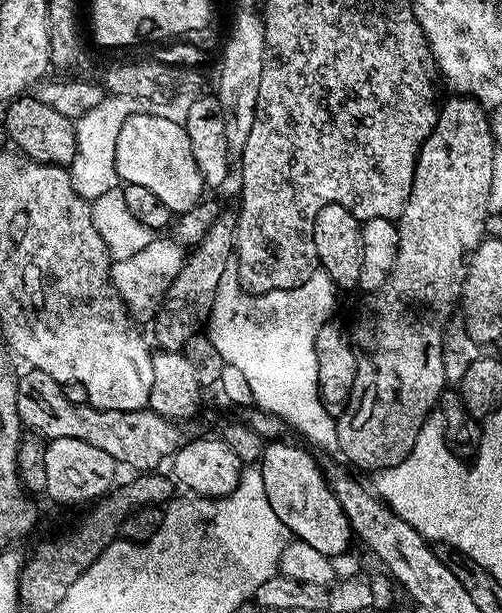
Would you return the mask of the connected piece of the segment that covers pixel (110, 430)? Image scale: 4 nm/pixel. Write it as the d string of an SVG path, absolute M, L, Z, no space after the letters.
M28 368L27 374L19 377L19 390L17 391L17 415L24 430L38 433L44 439L81 439L85 443L93 443L93 447L101 447L105 455L109 455L120 466L128 465L131 471L155 471L160 468L163 460L174 458L175 453L186 445L189 437L183 434L182 424L165 419L153 410L145 408L137 411L109 411L96 409L94 405L74 405L65 399L62 384L53 379L53 375L45 375L45 371Z

